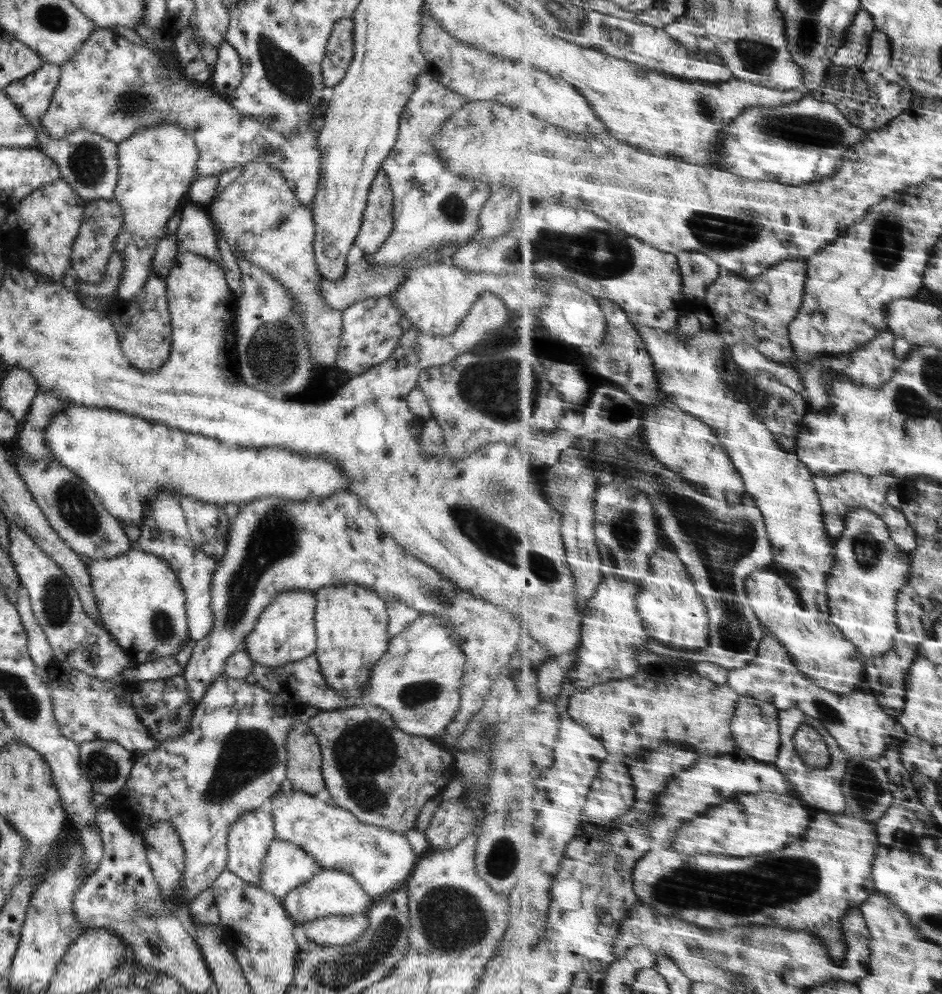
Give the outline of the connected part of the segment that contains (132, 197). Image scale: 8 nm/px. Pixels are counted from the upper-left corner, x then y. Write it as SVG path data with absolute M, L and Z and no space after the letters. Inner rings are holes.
M178 123L152 125L119 142L118 182L114 200L122 208L122 229L114 241L114 251L122 256L122 277L118 283L118 303L130 303L142 292L150 278L150 268L158 242L168 230L168 220L181 210L188 188L198 177L196 141Z

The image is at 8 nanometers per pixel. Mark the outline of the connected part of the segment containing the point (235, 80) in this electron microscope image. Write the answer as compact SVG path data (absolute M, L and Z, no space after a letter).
M223 41L218 50L216 68L212 72L210 86L228 97L241 84L243 72L240 66L238 51Z

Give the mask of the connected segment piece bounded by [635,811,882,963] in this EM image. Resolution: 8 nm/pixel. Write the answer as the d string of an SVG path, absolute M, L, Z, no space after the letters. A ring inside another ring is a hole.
M848 811L846 814L822 812L814 820L814 826L810 826L810 834L806 834L806 838L802 842L792 842L786 850L782 848L780 852L774 852L774 854L766 853L762 854L762 856L756 856L756 858L726 856L726 854L680 854L676 849L657 847L638 862L635 870L635 890L643 903L652 906L655 911L660 912L663 916L678 916L678 918L705 928L729 929L736 926L750 926L750 924L766 924L766 926L784 926L784 928L798 928L798 930L812 929L812 931L816 931L824 939L830 954L833 955L836 962L841 963L846 960L846 956L849 956L850 950L850 946L846 944L846 916L850 910L862 907L877 892L876 880L874 880L874 861L878 857L878 846L882 846L878 836L878 826L872 824L868 818L854 816L854 814L850 814Z

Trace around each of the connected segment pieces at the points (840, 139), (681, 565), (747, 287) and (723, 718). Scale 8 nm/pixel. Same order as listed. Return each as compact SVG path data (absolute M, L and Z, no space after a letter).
M813 95L789 105L752 106L722 133L720 162L724 171L744 179L784 181L806 185L828 179L842 168L842 157L858 145L868 131L854 126L836 104Z
M660 548L652 556L653 575L641 586L638 612L646 622L650 636L666 646L688 650L706 649L713 641L709 606L698 590L689 566L668 548Z
M790 259L749 279L720 265L720 278L709 289L706 299L708 314L714 321L713 328L724 335L730 346L748 342L775 362L796 364L791 326L805 306L809 268L808 259Z
M658 662L642 667L638 674L628 680L614 680L605 685L594 686L575 694L570 705L570 714L582 723L598 739L606 740L610 754L616 754L624 762L632 764L634 754L640 756L646 748L658 749L666 743L690 743L700 753L701 759L738 753L737 736L734 735L734 715L740 704L741 694L728 685L718 684L701 674L695 667L680 667L674 663Z

